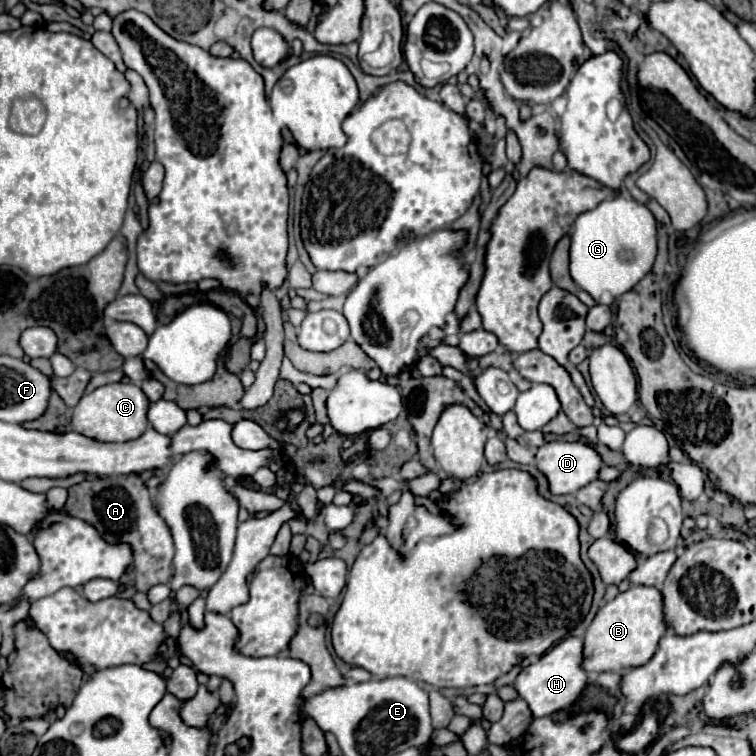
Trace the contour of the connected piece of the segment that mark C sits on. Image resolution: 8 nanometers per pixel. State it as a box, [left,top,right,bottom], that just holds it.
[72,383,150,443]

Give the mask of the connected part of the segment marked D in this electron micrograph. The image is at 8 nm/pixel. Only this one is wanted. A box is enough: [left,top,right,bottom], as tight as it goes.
[536,439,602,495]

